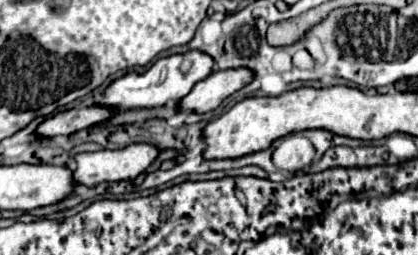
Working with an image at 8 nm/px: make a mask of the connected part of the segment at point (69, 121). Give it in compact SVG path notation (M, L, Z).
M87 106L87 108L73 108L59 112L55 116L49 116L43 120L35 134L39 138L53 138L53 136L69 136L73 132L79 132L83 128L89 128L93 124L101 124L113 116L115 110L107 110L105 106Z

